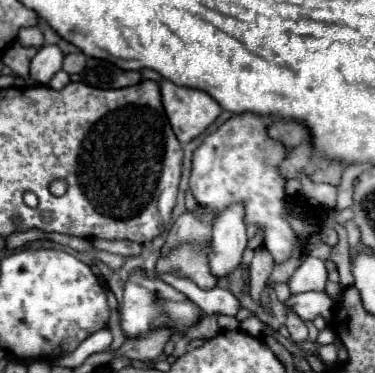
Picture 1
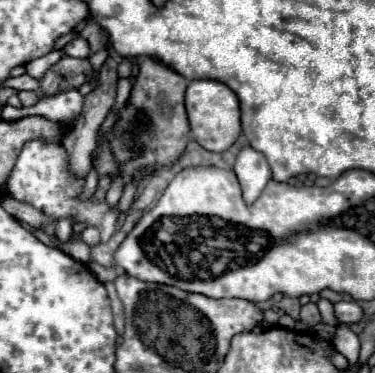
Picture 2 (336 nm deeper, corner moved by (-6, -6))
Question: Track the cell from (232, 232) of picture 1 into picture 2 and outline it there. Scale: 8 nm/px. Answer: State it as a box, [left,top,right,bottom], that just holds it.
[234,146,272,204]

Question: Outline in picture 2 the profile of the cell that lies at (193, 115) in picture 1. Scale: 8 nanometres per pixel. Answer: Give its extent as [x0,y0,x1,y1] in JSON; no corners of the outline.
[186,80,242,152]

